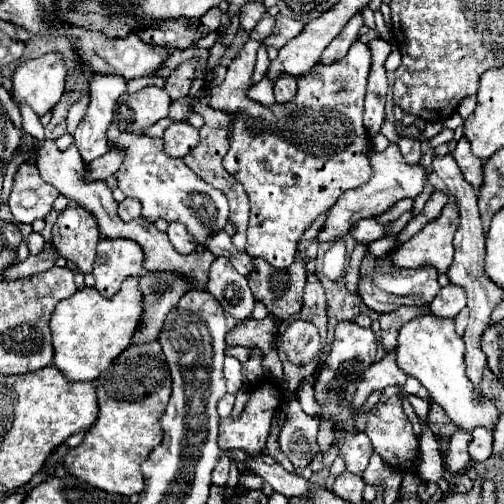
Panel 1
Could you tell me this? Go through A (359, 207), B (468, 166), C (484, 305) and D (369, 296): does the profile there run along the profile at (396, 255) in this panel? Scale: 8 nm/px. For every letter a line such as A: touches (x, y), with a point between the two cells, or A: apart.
A: apart
B: apart
C: touches (454, 233)
D: touches (402, 267)

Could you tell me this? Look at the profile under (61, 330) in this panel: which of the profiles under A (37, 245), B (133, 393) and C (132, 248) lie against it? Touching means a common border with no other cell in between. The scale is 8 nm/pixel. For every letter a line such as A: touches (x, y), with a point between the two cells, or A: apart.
A: apart
B: touches (111, 362)
C: touches (118, 291)

